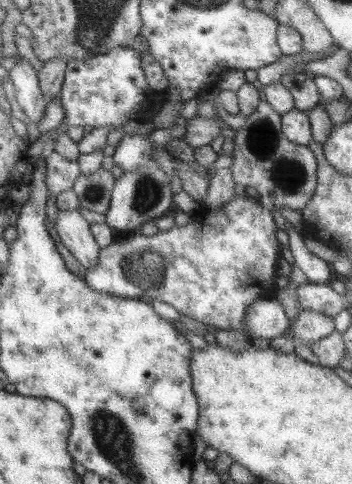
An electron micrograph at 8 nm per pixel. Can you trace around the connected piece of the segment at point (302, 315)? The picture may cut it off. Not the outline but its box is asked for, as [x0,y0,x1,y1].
[281,309,335,344]

